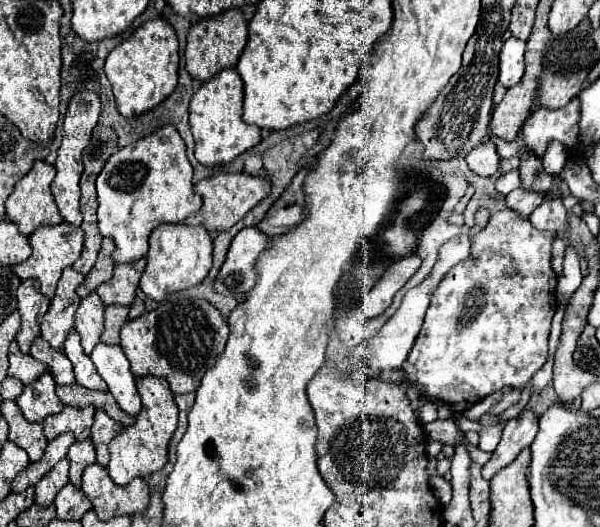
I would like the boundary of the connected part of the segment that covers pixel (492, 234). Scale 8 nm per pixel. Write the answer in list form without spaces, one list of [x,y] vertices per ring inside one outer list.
[[[503,210],[491,216],[489,224],[485,228],[481,228],[479,232],[475,232],[471,236],[471,254],[465,262],[459,262],[457,266],[453,266],[447,276],[443,278],[443,282],[437,286],[437,290],[431,296],[431,304],[427,308],[425,314],[425,322],[423,322],[423,330],[415,340],[415,346],[409,354],[409,364],[415,368],[415,376],[417,380],[425,386],[427,396],[435,396],[439,400],[443,400],[447,404],[449,410],[453,412],[465,412],[469,410],[473,404],[477,404],[479,400],[483,400],[485,396],[489,396],[491,392],[501,390],[503,386],[511,386],[517,390],[523,388],[531,388],[531,378],[533,374],[547,362],[549,358],[549,332],[551,332],[551,320],[555,314],[555,286],[557,286],[557,276],[551,268],[551,244],[553,244],[555,234],[553,232],[545,232],[545,230],[537,230],[533,228],[533,224],[525,218],[521,218],[515,210]]]

